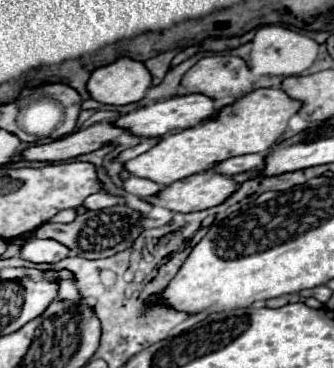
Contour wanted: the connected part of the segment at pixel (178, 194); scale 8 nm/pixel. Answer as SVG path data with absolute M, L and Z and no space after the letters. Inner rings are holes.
M206 172L178 180L162 190L158 198L146 198L150 204L158 204L172 212L198 212L218 204L224 204L240 184L226 174Z

